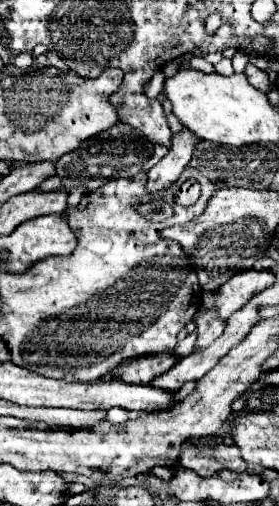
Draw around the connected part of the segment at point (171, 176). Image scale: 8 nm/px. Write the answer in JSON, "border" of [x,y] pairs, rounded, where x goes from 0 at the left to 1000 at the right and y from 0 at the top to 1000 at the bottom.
{"border":[[[652,255],[652,263],[624,267],[602,306],[530,338],[523,377],[566,381],[566,377],[602,374],[609,366],[624,366],[645,354],[645,342],[659,338],[659,330],[674,326],[703,283],[710,283],[703,267],[674,255]]]}

